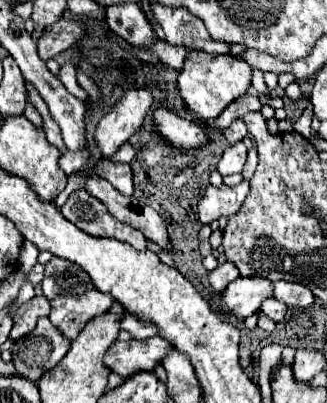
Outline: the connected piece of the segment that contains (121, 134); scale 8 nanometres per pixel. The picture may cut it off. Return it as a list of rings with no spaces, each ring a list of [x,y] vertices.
[[[147,87],[127,91],[113,105],[113,109],[101,119],[95,131],[95,141],[103,157],[111,157],[141,129],[151,105],[153,93]]]

